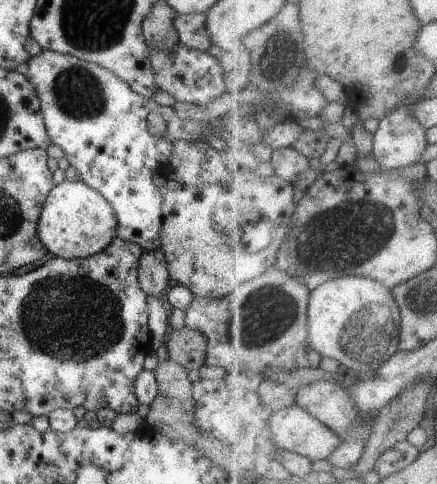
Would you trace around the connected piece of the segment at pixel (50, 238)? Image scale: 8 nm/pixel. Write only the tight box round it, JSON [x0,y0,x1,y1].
[37,181,118,259]

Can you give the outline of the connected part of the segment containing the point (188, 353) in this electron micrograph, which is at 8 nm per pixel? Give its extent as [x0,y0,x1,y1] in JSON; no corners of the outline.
[168,327,207,371]

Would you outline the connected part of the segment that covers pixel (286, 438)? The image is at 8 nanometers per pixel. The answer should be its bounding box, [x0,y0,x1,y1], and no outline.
[271,404,345,461]

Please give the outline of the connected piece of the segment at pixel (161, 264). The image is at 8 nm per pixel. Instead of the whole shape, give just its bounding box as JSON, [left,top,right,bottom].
[137,249,173,299]

